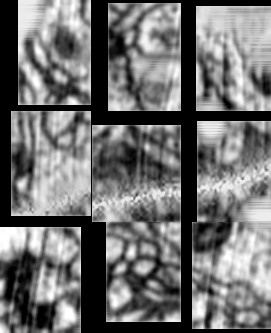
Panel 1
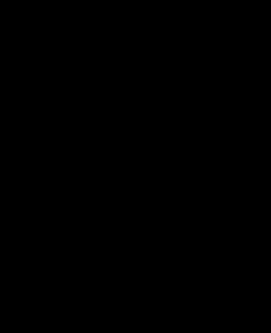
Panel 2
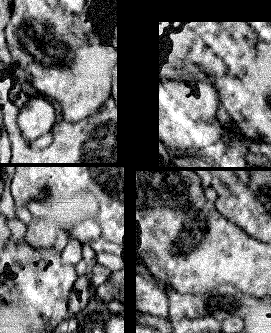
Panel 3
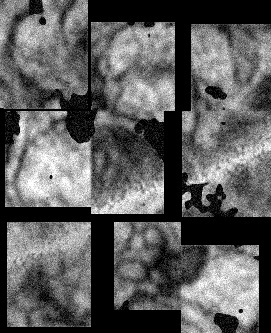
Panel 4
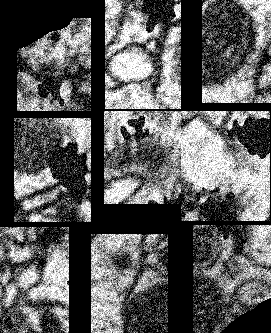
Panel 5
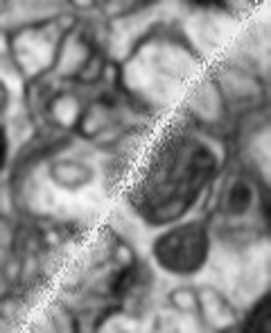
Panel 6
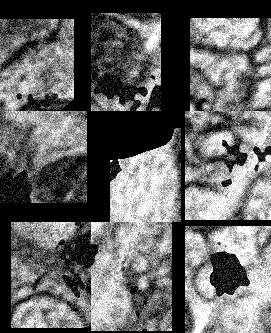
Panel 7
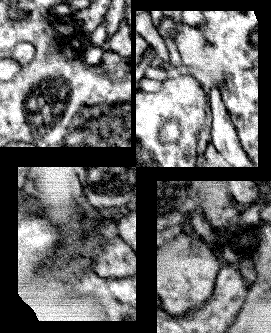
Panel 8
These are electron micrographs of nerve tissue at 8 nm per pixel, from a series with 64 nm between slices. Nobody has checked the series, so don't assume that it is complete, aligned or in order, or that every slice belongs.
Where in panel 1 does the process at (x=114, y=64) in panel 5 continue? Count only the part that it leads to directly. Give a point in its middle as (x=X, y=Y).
(x=60, y=116)

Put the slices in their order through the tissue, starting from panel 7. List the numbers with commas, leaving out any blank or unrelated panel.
7, 6, 8, 4, 1, 3, 5

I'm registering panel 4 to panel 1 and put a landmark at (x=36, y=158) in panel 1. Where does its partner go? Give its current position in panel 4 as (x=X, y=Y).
(x=26, y=144)

